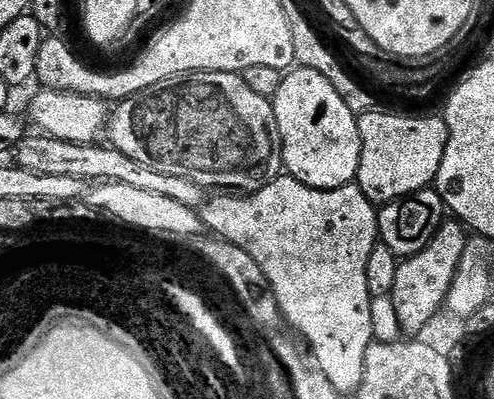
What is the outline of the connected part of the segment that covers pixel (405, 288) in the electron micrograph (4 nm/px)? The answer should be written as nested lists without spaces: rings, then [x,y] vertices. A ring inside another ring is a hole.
[[[445,219],[422,251],[401,260],[390,296],[405,336],[416,337],[427,322],[443,310],[469,240],[470,233],[465,226],[455,219]]]

